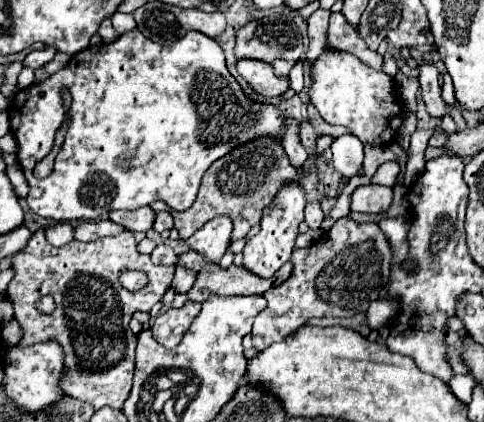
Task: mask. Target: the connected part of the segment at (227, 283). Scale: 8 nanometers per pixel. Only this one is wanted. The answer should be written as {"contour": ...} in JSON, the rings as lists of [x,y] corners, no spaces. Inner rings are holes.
{"contour":[[[183,252],[181,256],[177,256],[179,260],[179,266],[185,266],[189,268],[191,272],[195,272],[195,284],[193,288],[187,292],[187,296],[191,300],[197,300],[197,302],[203,302],[207,300],[211,294],[221,294],[221,296],[241,296],[241,294],[263,294],[265,290],[273,288],[273,286],[279,286],[281,282],[285,282],[291,274],[291,262],[283,264],[281,270],[275,274],[275,278],[259,278],[257,274],[251,274],[247,268],[243,266],[231,266],[229,270],[223,270],[219,264],[213,264],[213,262],[207,262],[203,260],[203,256],[199,256],[197,252]]]}

